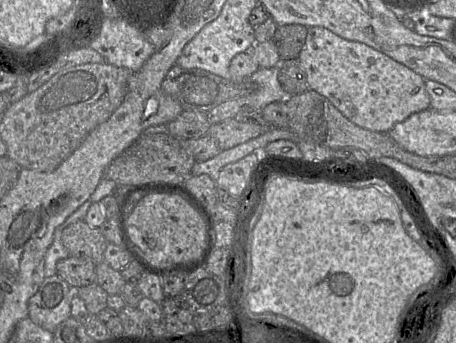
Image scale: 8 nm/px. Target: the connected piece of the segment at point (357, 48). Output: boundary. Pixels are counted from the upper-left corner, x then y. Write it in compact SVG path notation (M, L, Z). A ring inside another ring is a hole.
M320 26L308 27L308 34L304 42L304 48L301 51L298 61L302 69L306 73L308 88L318 92L319 94L327 98L348 120L350 120L351 122L353 122L354 124L363 129L367 129L374 132L387 133L397 123L404 121L410 115L430 108L430 96L425 87L425 82L427 79L415 73L414 71L404 66L403 64L375 50L374 48L358 41L352 41L342 38L325 27Z

